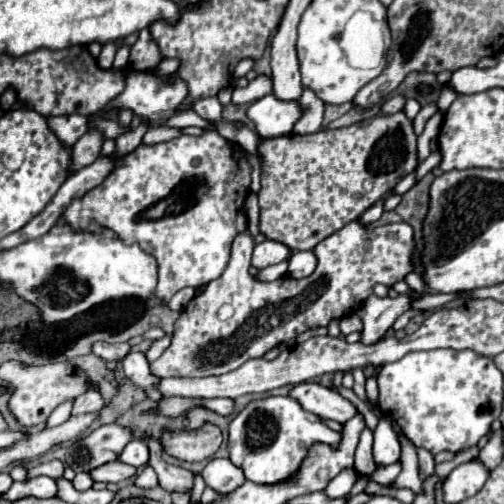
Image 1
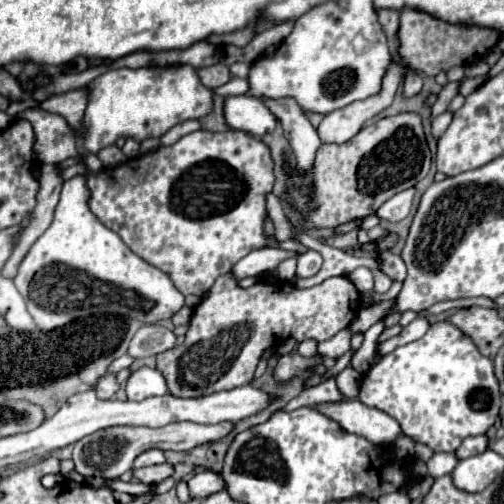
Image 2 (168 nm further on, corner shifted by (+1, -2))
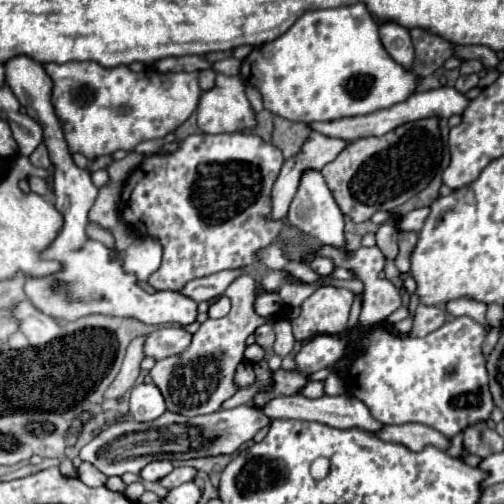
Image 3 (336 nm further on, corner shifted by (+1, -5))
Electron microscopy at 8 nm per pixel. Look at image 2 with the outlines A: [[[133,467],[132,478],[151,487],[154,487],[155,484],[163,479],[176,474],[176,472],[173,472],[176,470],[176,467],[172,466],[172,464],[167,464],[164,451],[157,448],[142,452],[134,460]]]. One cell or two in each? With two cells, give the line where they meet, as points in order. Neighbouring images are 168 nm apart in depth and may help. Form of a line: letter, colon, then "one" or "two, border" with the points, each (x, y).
A: two, border (165, 463), (149, 465), (134, 468)

